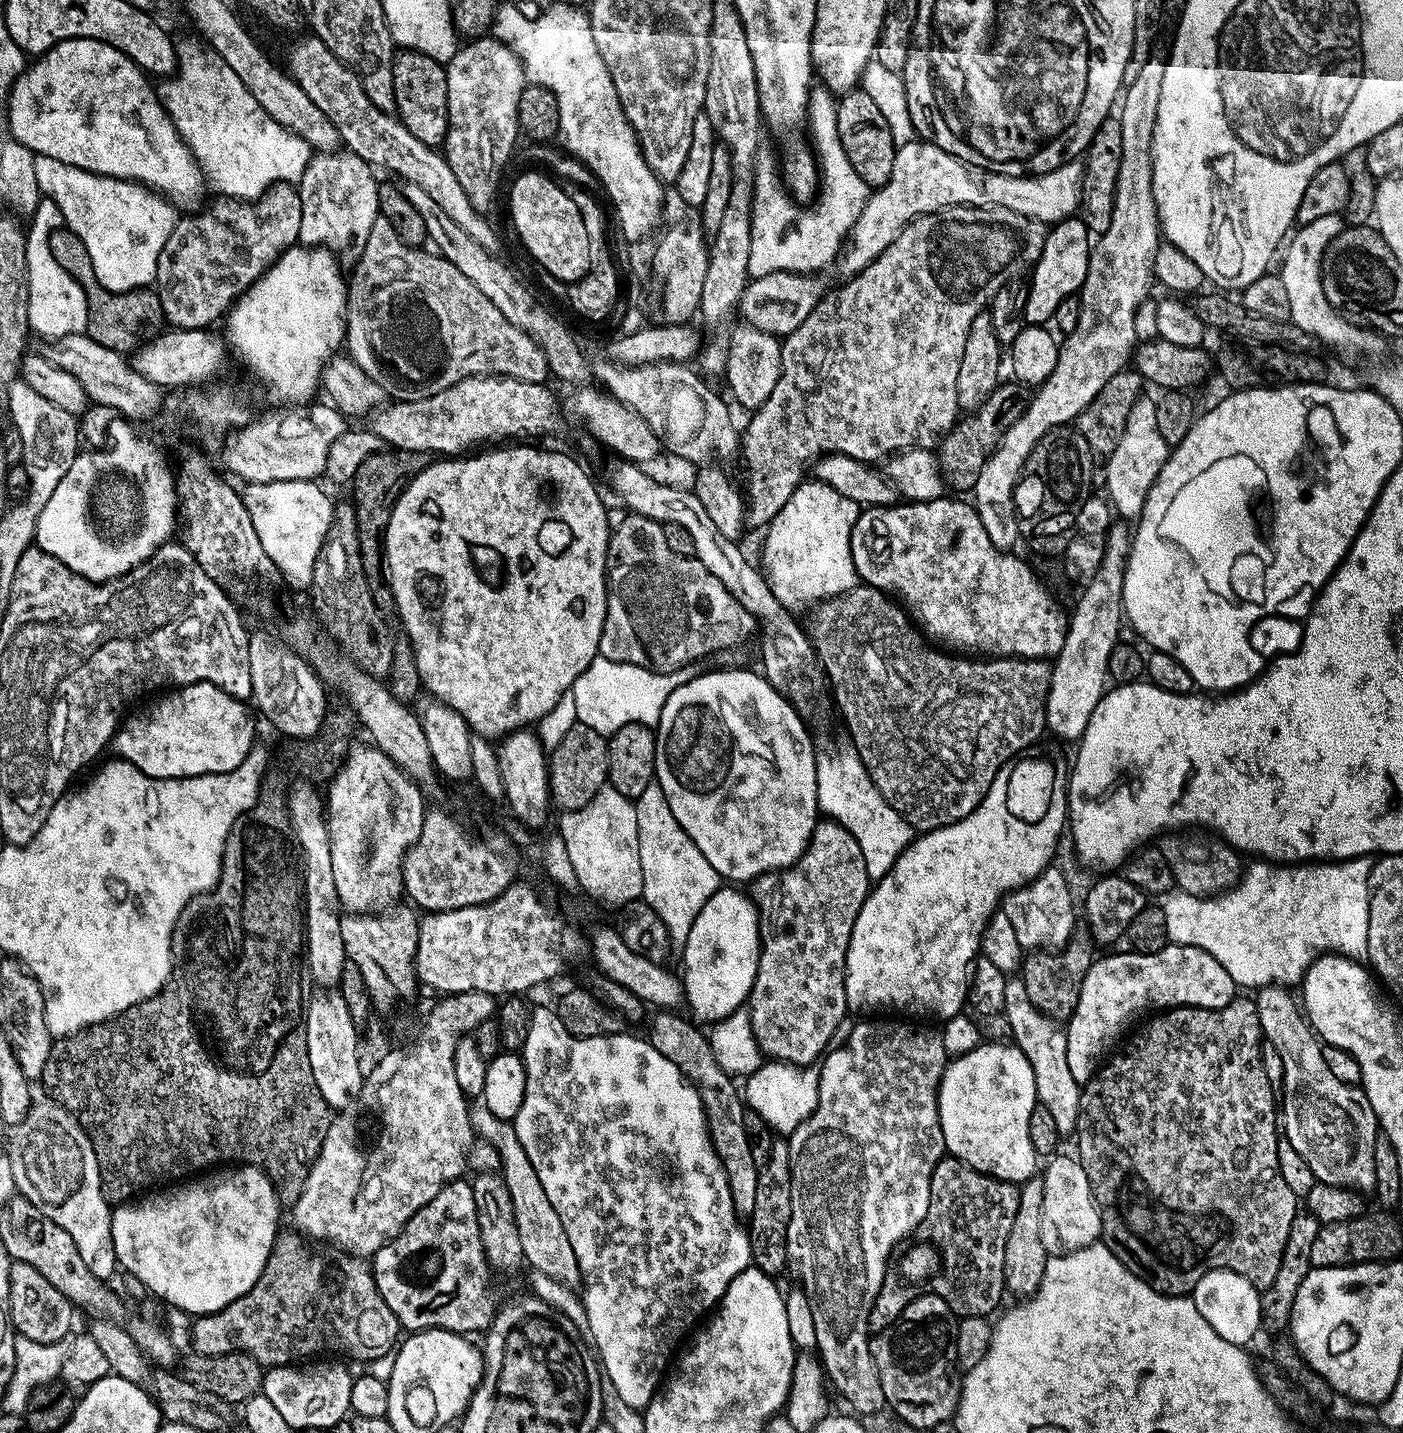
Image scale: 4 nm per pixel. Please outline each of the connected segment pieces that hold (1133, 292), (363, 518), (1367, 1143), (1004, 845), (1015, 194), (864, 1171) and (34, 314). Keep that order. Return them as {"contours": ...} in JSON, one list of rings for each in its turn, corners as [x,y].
{"contours":[[[[1153,54],[1142,66],[1135,82],[1127,82],[1122,92],[1122,99],[1118,104],[1118,119],[1122,126],[1122,163],[1118,166],[1118,186],[1114,190],[1114,215],[1110,218],[1110,227],[1099,233],[1100,240],[1091,245],[1088,254],[1088,269],[1086,278],[1078,293],[1080,297],[1080,313],[1078,314],[1078,326],[1074,326],[1072,332],[1063,337],[1060,344],[1058,362],[1046,378],[1046,382],[1035,389],[1032,401],[1028,403],[1028,409],[1006,430],[1002,442],[994,450],[994,454],[982,466],[982,474],[978,474],[978,482],[973,486],[971,495],[976,496],[974,507],[978,518],[982,518],[982,526],[986,526],[986,534],[990,534],[990,542],[1001,550],[1012,550],[1020,540],[1020,522],[1016,515],[1016,483],[1024,471],[1024,464],[1028,455],[1038,446],[1038,442],[1048,432],[1056,428],[1071,425],[1090,402],[1114,378],[1114,374],[1125,371],[1124,364],[1133,359],[1134,349],[1138,341],[1134,330],[1134,314],[1138,312],[1138,306],[1149,299],[1151,288],[1154,288],[1154,254],[1158,254],[1158,246],[1162,243],[1160,220],[1156,217],[1156,203],[1154,202],[1154,190],[1152,189],[1152,139],[1154,138],[1154,122],[1158,114],[1158,97],[1162,94],[1162,74],[1166,60],[1163,55]]],[[[392,448],[374,453],[366,462],[362,462],[350,483],[352,496],[350,502],[356,507],[358,522],[358,546],[362,554],[362,570],[366,574],[366,582],[370,586],[370,594],[374,598],[374,606],[386,618],[396,616],[396,603],[392,588],[386,582],[384,558],[384,535],[390,526],[390,514],[394,514],[394,506],[398,498],[406,490],[406,486],[422,470],[433,463],[431,452]]],[[[1269,986],[1259,989],[1254,996],[1263,1039],[1273,1044],[1278,1054],[1282,1054],[1282,1132],[1291,1146],[1294,1146],[1294,1150],[1298,1150],[1298,1154],[1310,1166],[1319,1183],[1348,1186],[1360,1172],[1360,1160],[1356,1156],[1368,1158],[1372,1155],[1378,1135],[1378,1121],[1363,1087],[1334,1078],[1330,1066],[1326,1066],[1326,1058],[1322,1058],[1321,1041],[1312,1031],[1297,997],[1295,1000],[1288,992],[1291,991],[1284,986]]],[[[1024,754],[1019,758],[1013,759],[1011,763],[1006,763],[1000,767],[998,774],[994,778],[994,782],[990,786],[990,790],[984,795],[984,800],[979,804],[973,812],[970,813],[966,818],[962,818],[958,822],[953,824],[947,824],[941,828],[935,828],[932,832],[925,832],[917,835],[913,839],[912,843],[909,844],[908,849],[902,853],[899,858],[894,862],[892,871],[889,875],[884,876],[881,880],[875,881],[874,887],[869,891],[867,898],[864,900],[862,910],[858,910],[858,918],[854,922],[854,930],[850,934],[850,946],[848,947],[848,953],[846,954],[846,970],[844,971],[844,985],[846,986],[846,1002],[848,1003],[849,1009],[853,1013],[864,1012],[860,1014],[907,1014],[912,1018],[920,1018],[916,1016],[933,1016],[937,1022],[943,1022],[949,1020],[951,1016],[959,1016],[963,1013],[964,1003],[969,999],[970,996],[970,969],[973,967],[974,961],[977,959],[978,953],[980,952],[980,939],[984,937],[984,927],[987,926],[989,918],[991,918],[995,912],[1001,907],[1002,901],[1009,892],[1013,892],[1015,888],[1020,888],[1024,884],[1030,883],[1032,879],[1043,872],[1045,868],[1049,867],[1053,863],[1052,855],[1056,852],[1056,847],[1060,844],[1060,835],[1065,835],[1066,825],[1068,822],[1068,777],[1070,775],[1069,765],[1063,764],[1056,756],[1032,756],[1033,754]]],[[[913,142],[897,147],[890,178],[869,195],[839,257],[841,277],[851,278],[870,266],[870,262],[878,258],[898,234],[902,234],[911,220],[944,208],[1005,208],[1045,226],[1059,224],[1079,209],[1083,177],[1084,166],[1079,159],[1062,162],[1057,168],[1033,176],[1014,176],[969,166],[931,142]]],[[[864,1018],[861,1020],[854,1024],[853,1032],[844,1043],[837,1043],[823,1057],[822,1063],[819,1065],[820,1081],[818,1082],[817,1108],[787,1137],[792,1213],[786,1234],[786,1250],[788,1251],[787,1267],[796,1271],[797,1278],[804,1283],[802,1291],[808,1299],[808,1305],[814,1316],[816,1352],[827,1383],[831,1387],[833,1384],[844,1395],[844,1400],[853,1408],[849,1408],[853,1413],[864,1417],[872,1416],[875,1412],[885,1411],[886,1408],[882,1394],[882,1382],[878,1382],[878,1370],[874,1366],[874,1358],[872,1357],[868,1328],[871,1308],[875,1305],[875,1299],[878,1298],[884,1276],[890,1271],[888,1259],[891,1258],[896,1243],[906,1239],[911,1234],[912,1228],[919,1229],[924,1223],[930,1206],[932,1171],[936,1163],[946,1154],[944,1139],[942,1138],[942,1126],[938,1118],[938,1102],[936,1101],[936,1096],[940,1093],[940,1079],[944,1073],[946,1053],[943,1035],[939,1031],[931,1032],[928,1028],[919,1028],[916,1025],[919,1023],[909,1022],[904,1018]]],[[[41,195],[36,213],[30,217],[26,228],[26,262],[29,274],[29,326],[33,333],[48,336],[44,338],[88,331],[88,307],[84,288],[74,282],[74,278],[70,278],[70,274],[66,274],[66,270],[62,270],[62,266],[54,262],[54,254],[50,254],[50,234],[63,227],[65,222],[62,210],[58,210],[58,202],[54,202],[49,196]]]]}

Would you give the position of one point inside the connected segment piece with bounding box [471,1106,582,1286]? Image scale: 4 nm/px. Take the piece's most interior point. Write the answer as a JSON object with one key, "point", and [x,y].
{"point":[546,1249]}

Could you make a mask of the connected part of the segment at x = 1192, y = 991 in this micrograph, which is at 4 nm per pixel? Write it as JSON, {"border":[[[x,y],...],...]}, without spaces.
{"border":[[[1170,942],[1165,948],[1154,954],[1125,950],[1125,952],[1116,952],[1113,956],[1104,956],[1101,960],[1100,957],[1093,959],[1090,970],[1082,982],[1082,990],[1078,994],[1078,1006],[1066,1022],[1068,1034],[1066,1038],[1066,1059],[1068,1059],[1070,1074],[1074,1077],[1074,1082],[1083,1086],[1096,1075],[1110,1050],[1117,1047],[1116,1039],[1147,1008],[1156,1008],[1152,1010],[1183,1007],[1221,1008],[1235,1000],[1237,995],[1238,985],[1234,982],[1234,978],[1230,978],[1230,974],[1226,974],[1222,962],[1218,962],[1218,958],[1210,958],[1210,954],[1206,954],[1206,950],[1195,948],[1189,944],[1173,944]]]}

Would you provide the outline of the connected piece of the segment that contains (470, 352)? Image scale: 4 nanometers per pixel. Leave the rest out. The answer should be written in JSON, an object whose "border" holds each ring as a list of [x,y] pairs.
{"border":[[[382,215],[374,218],[374,226],[370,226],[367,236],[363,237],[362,244],[364,244],[364,249],[360,252],[360,261],[357,262],[352,276],[350,272],[350,279],[347,281],[346,352],[354,363],[362,366],[365,374],[374,378],[374,382],[378,382],[378,386],[382,386],[382,390],[393,401],[430,398],[434,394],[462,382],[467,376],[509,376],[531,384],[544,384],[549,379],[546,354],[542,352],[536,339],[508,321],[506,314],[502,314],[502,310],[498,310],[498,306],[494,306],[494,302],[490,302],[490,298],[486,298],[486,294],[482,294],[482,290],[478,290],[478,286],[468,288],[468,296],[464,296],[466,274],[458,274],[458,270],[449,260],[444,259],[435,251],[423,252],[425,250],[423,247],[402,243],[398,234],[394,234],[394,226],[390,226],[390,222]]]}

